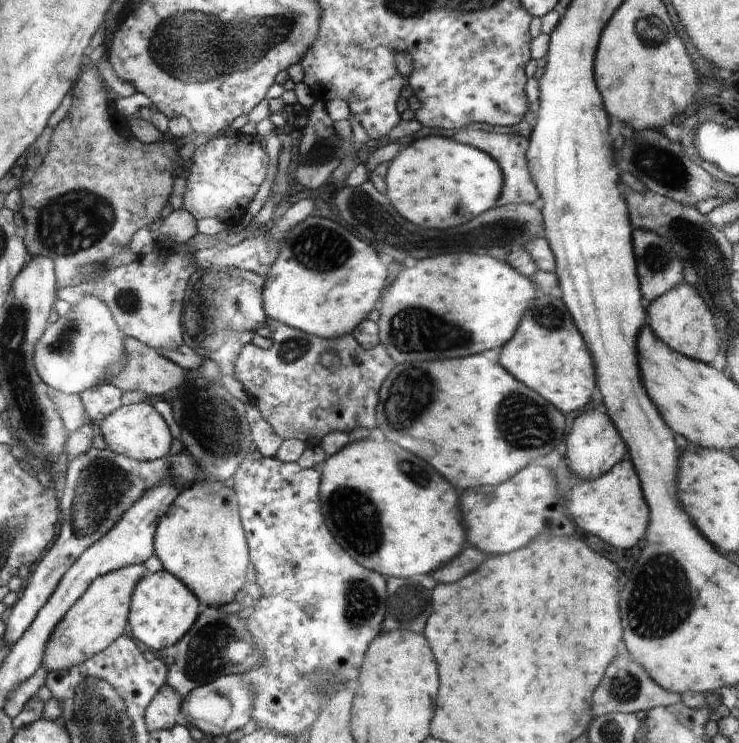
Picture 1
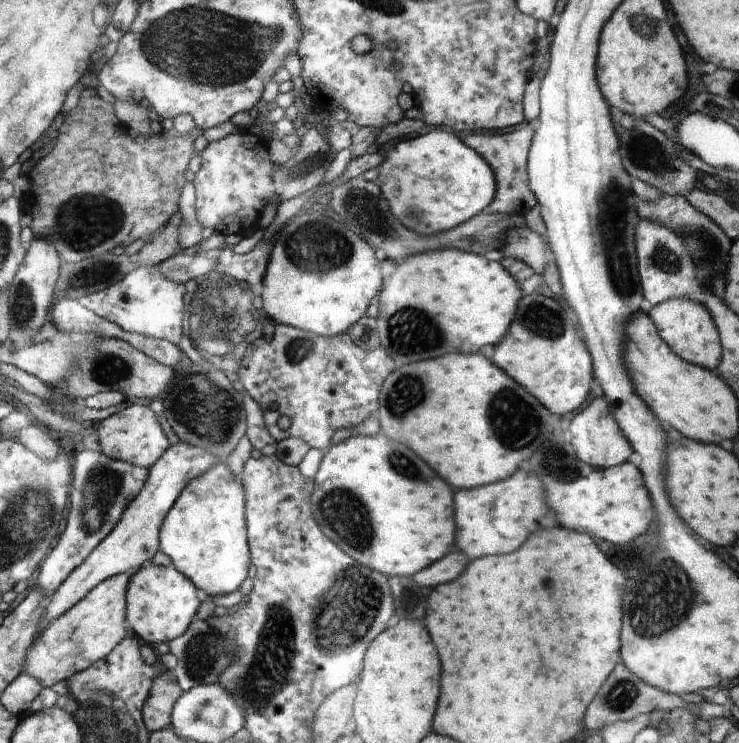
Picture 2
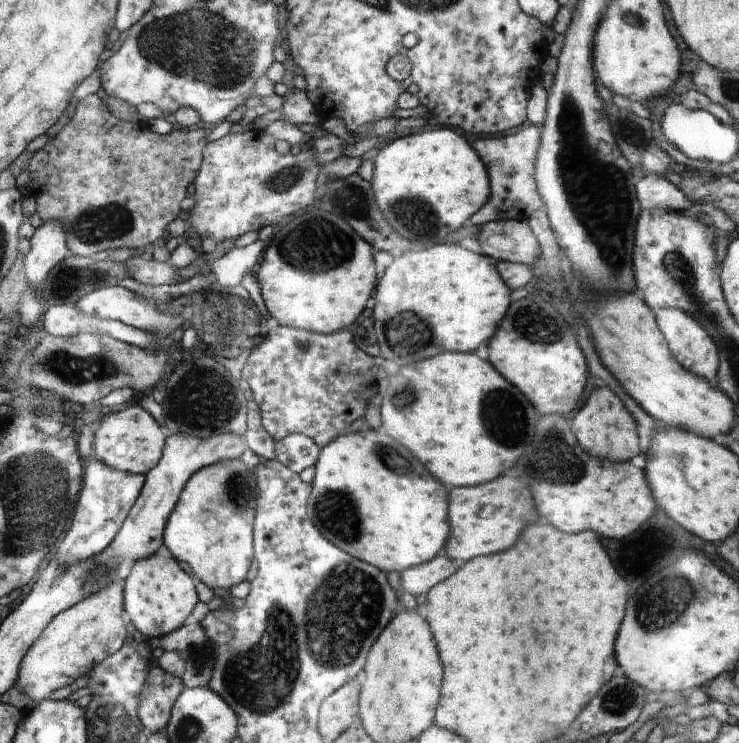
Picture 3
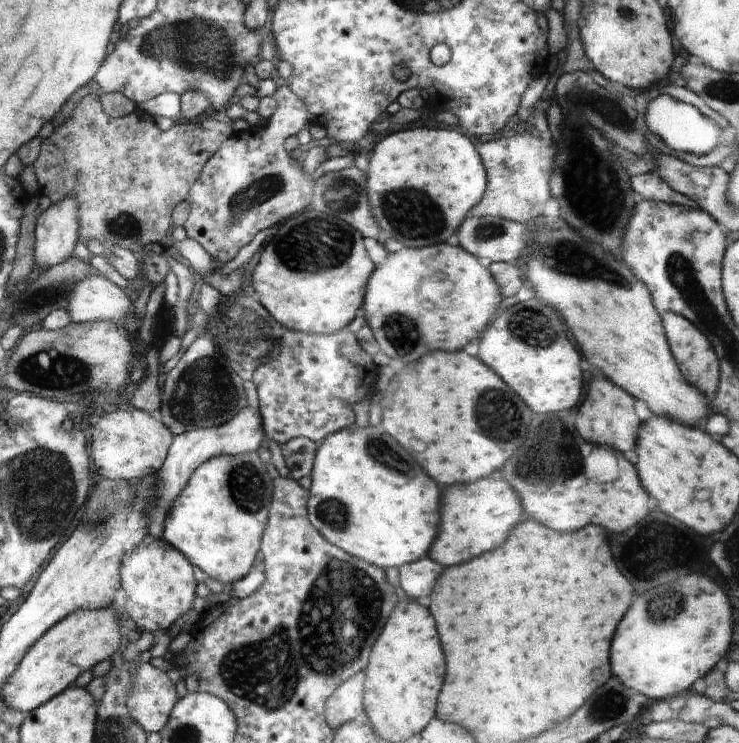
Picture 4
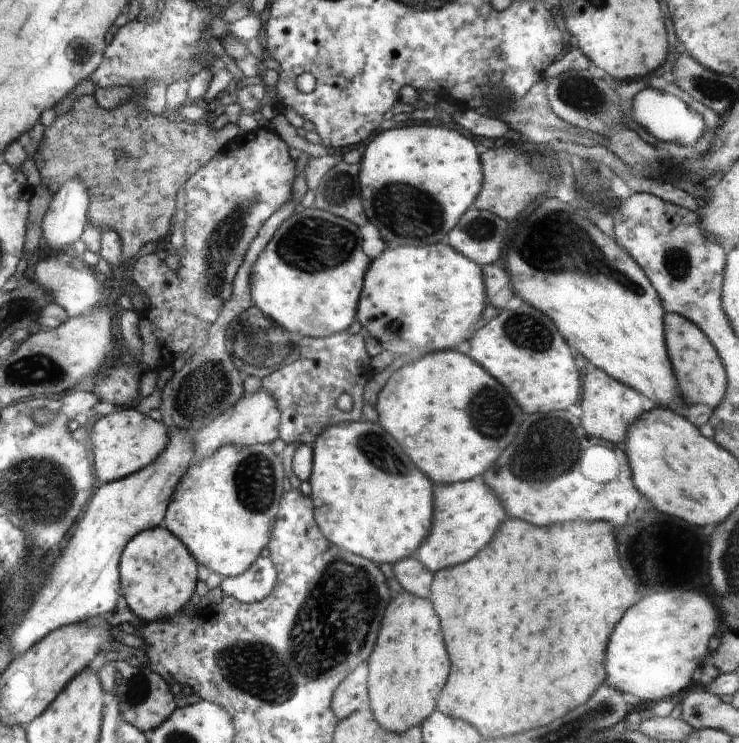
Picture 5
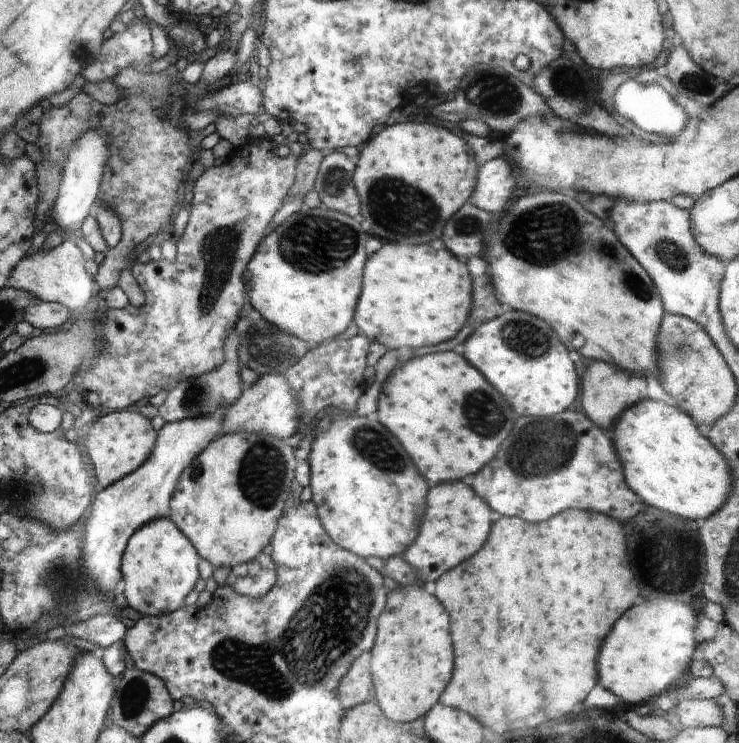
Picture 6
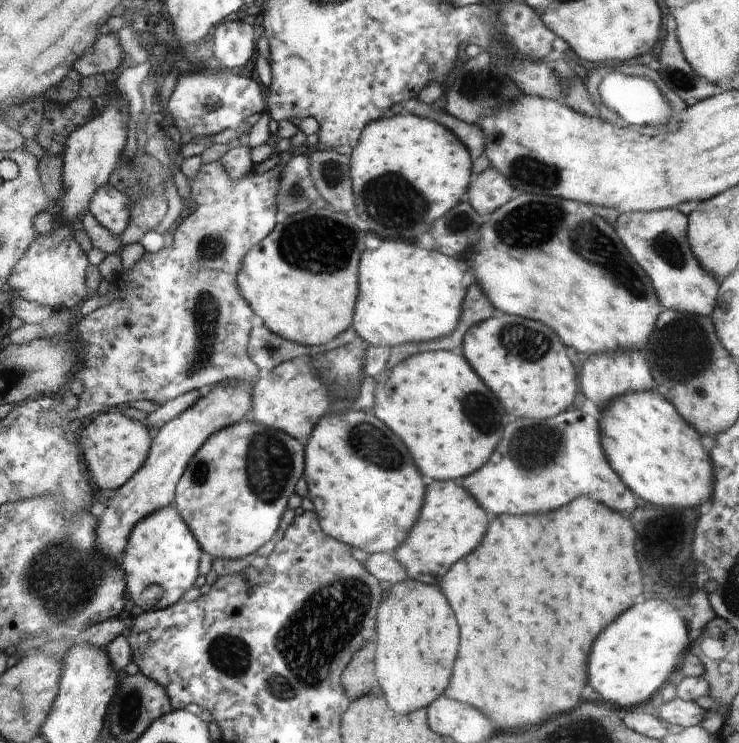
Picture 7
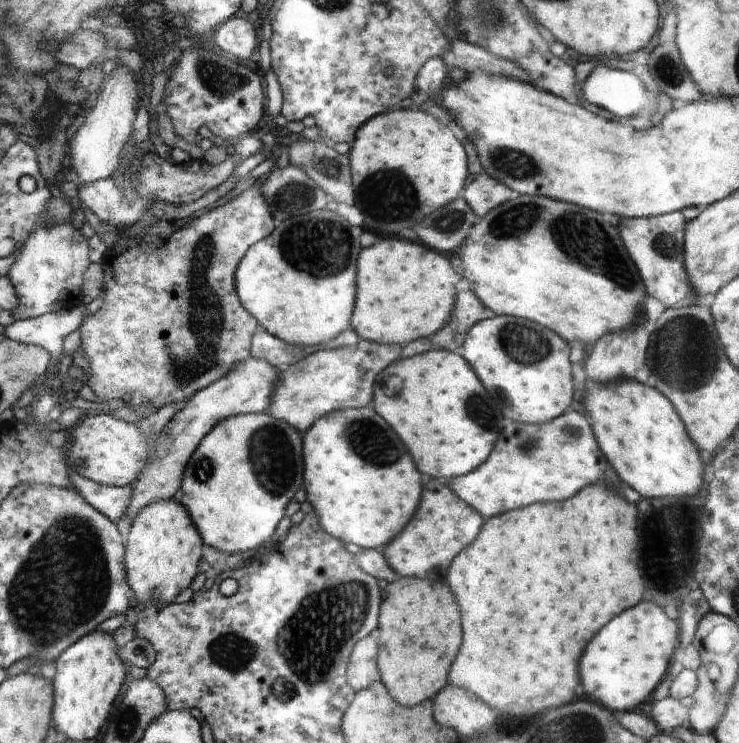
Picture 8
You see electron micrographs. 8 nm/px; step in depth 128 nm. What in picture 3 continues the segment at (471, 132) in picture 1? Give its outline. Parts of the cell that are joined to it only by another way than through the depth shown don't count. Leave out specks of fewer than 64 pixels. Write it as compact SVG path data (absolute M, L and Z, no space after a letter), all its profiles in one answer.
M531 125L529 128L518 130L516 134L498 136L498 138L480 137L472 142L472 146L480 150L480 158L488 162L488 170L492 170L492 202L488 202L488 206L484 206L480 214L472 214L472 226L480 226L495 220L526 221L535 210L544 205L534 180L535 162L542 133L540 127Z

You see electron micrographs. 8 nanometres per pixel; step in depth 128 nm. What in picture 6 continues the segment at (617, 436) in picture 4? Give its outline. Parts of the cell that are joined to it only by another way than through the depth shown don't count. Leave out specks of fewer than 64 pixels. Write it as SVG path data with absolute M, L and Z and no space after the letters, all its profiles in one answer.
M590 362L582 374L583 393L580 395L580 407L584 414L598 426L613 430L615 422L626 412L628 406L638 405L646 399L646 380L640 375L630 374L627 370L616 368L606 362Z

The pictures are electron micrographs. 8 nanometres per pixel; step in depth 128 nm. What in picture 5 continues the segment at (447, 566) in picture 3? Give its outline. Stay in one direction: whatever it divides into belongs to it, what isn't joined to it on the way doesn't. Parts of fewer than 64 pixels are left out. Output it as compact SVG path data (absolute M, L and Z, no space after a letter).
M416 558L394 563L394 574L404 590L412 594L420 594L422 598L430 598L430 582L432 574L424 568L424 564Z

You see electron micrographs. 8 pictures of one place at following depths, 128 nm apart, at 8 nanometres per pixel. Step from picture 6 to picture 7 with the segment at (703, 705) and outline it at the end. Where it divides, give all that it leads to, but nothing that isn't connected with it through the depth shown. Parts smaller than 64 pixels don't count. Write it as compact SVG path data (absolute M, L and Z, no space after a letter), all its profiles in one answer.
M677 696L662 703L657 712L657 716L668 726L678 724L678 726L690 727L699 724L706 710L692 701L685 701Z

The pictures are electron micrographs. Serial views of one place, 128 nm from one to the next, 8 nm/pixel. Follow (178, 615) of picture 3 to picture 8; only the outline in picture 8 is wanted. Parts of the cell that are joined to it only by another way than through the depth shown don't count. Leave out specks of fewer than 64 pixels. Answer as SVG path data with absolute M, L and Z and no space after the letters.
M170 498L164 502L154 502L134 518L128 536L127 572L131 589L140 604L144 606L164 606L180 590L190 587L190 582L198 574L198 562L202 556L202 540L191 514L183 502Z

